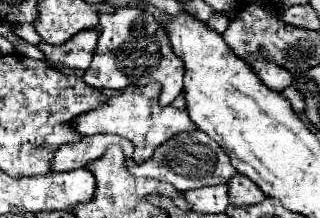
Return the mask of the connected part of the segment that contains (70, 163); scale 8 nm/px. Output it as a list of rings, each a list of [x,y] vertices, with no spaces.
[[[114,134],[84,136],[80,142],[66,144],[56,150],[56,156],[52,160],[52,170],[54,172],[70,172],[76,168],[84,168],[88,162],[100,158],[100,154],[104,154],[104,150],[108,150],[108,146],[112,146],[112,144],[118,144],[124,150],[126,158],[132,158],[134,146],[126,138],[120,138]]]

